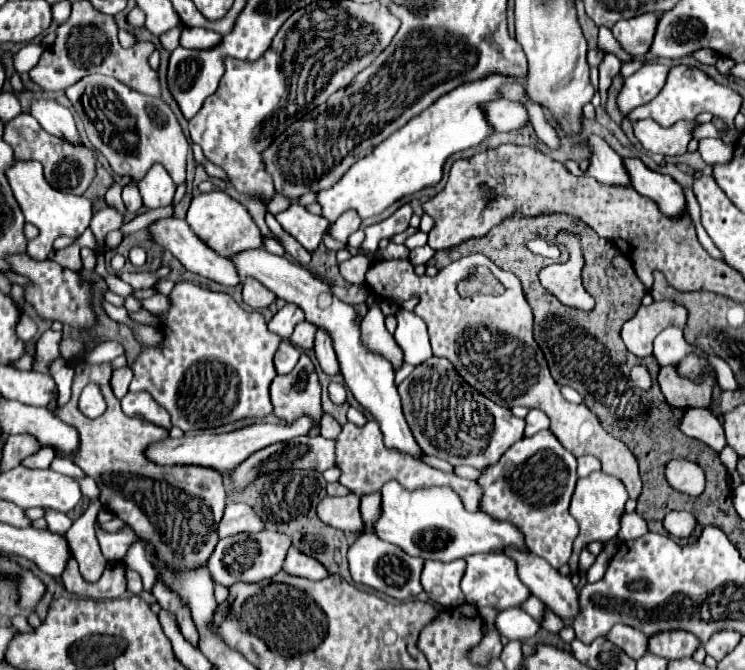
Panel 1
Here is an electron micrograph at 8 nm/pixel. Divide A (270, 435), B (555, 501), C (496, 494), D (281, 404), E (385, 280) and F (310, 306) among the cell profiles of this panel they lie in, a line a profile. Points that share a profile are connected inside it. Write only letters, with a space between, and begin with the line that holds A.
A
B C
D
E
F

